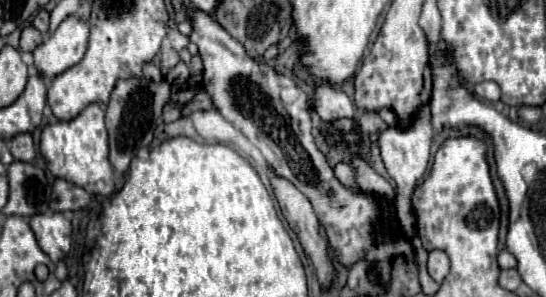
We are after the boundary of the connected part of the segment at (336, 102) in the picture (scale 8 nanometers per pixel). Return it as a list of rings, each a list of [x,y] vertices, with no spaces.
[[[322,83],[312,87],[312,91],[314,91],[314,111],[320,115],[322,121],[332,123],[336,119],[354,115],[354,103],[342,89],[332,87],[330,83]]]

